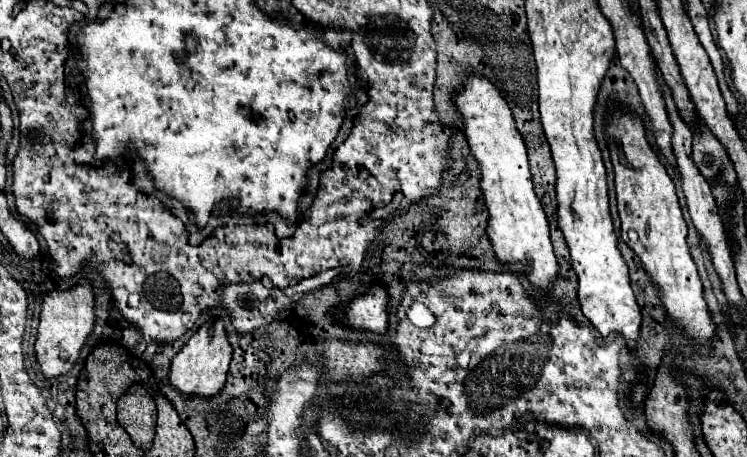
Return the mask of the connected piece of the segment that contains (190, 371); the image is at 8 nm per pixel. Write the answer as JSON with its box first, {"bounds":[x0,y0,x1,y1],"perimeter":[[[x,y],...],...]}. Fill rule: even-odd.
{"bounds":[170,326,232,396],"perimeter":[[[200,326],[198,332],[186,342],[186,346],[174,356],[170,368],[170,384],[184,394],[200,394],[212,396],[218,394],[224,386],[226,372],[232,360],[232,346],[228,342],[228,334],[224,326]]]}

